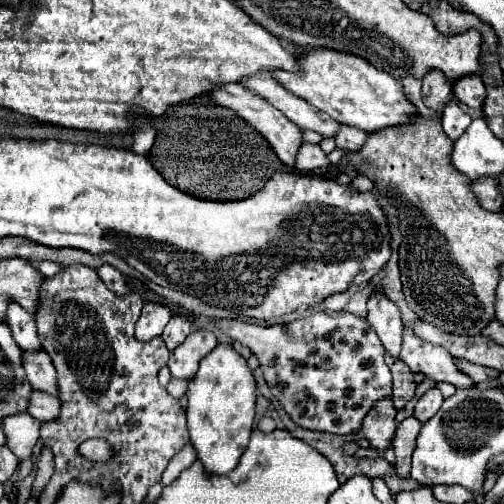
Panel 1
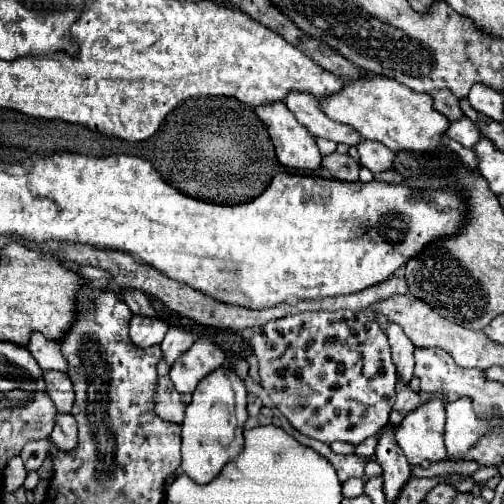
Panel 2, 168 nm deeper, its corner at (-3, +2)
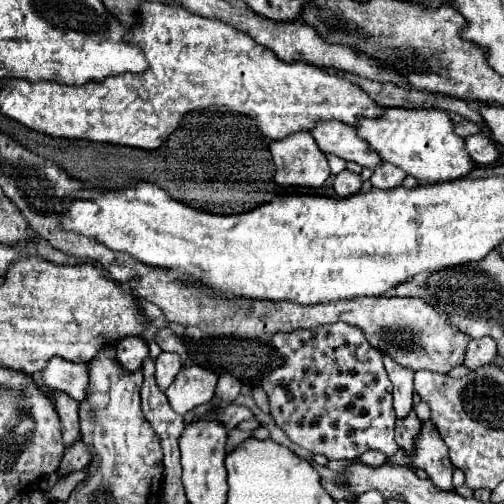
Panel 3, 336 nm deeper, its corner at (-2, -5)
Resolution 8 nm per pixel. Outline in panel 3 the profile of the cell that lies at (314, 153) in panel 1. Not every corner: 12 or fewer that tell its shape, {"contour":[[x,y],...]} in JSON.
{"contour":[[342,170],[334,176],[334,190],[340,198],[362,188],[360,174]]}

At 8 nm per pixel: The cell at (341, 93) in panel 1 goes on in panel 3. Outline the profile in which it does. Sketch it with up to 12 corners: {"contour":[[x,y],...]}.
{"contour":[[382,108],[356,132],[420,184],[474,166],[448,112]]}

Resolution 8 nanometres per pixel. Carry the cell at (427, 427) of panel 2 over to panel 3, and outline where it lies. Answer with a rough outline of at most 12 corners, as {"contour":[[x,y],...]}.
{"contour":[[428,420],[414,450],[398,450],[386,464],[426,470],[442,490],[452,490],[452,462]]}

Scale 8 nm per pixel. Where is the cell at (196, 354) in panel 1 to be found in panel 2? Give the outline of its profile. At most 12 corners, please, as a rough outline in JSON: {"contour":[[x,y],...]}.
{"contour":[[207,337],[175,361],[169,377],[177,393],[193,393],[225,363]]}

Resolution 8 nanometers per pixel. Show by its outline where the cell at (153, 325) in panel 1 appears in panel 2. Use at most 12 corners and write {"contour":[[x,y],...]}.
{"contour":[[133,315],[129,339],[147,349],[159,345],[169,325]]}

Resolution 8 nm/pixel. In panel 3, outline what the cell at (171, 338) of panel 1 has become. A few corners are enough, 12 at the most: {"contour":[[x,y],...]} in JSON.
{"contour":[[162,352],[156,358],[156,382],[166,390],[182,368],[180,356]]}

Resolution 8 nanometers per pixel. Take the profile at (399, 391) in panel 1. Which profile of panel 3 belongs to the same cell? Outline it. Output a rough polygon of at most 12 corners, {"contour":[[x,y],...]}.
{"contour":[[414,410],[406,420],[396,420],[396,442],[406,452],[414,448],[414,436],[422,422]]}

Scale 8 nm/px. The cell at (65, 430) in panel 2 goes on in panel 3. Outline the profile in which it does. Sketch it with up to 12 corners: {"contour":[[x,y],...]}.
{"contour":[[82,440],[66,446],[60,470],[84,470],[90,456]]}

